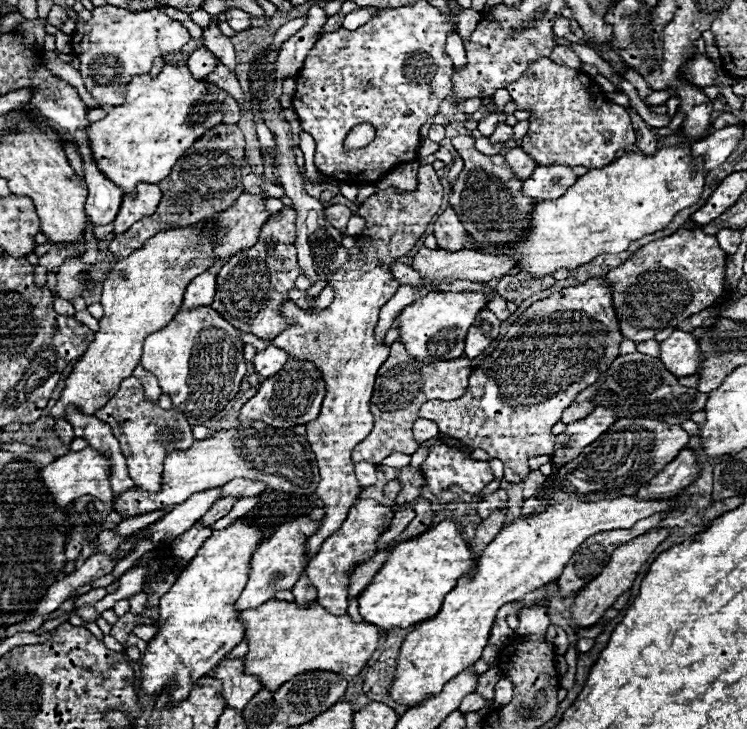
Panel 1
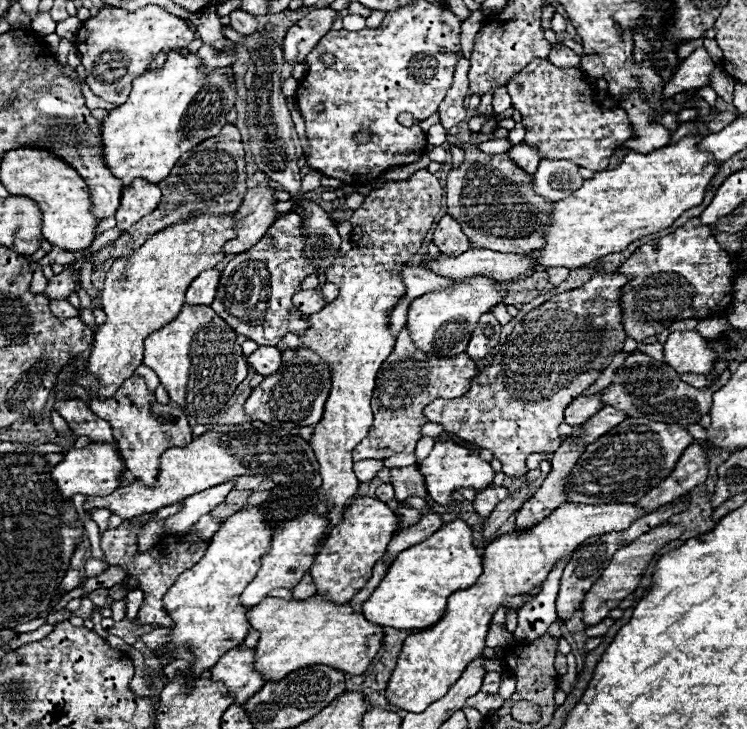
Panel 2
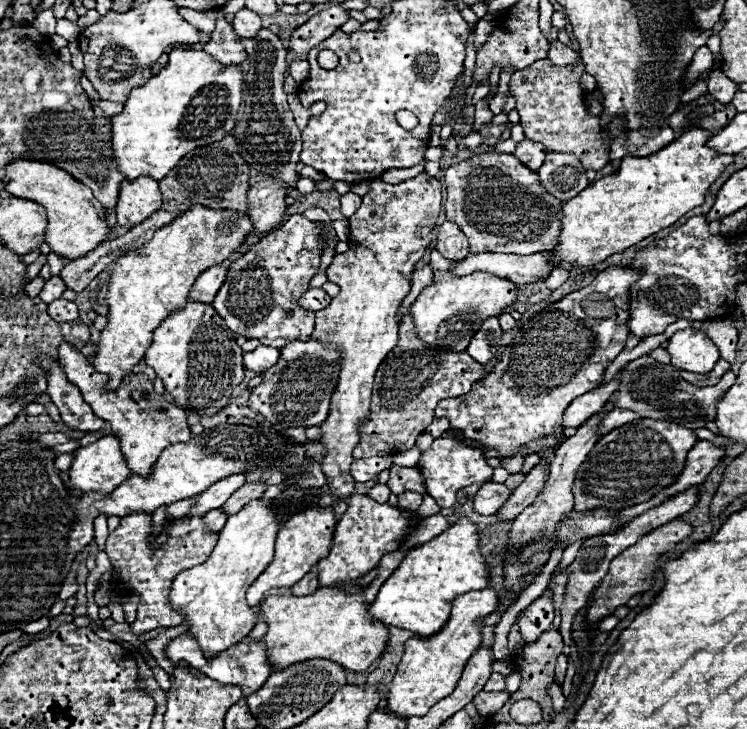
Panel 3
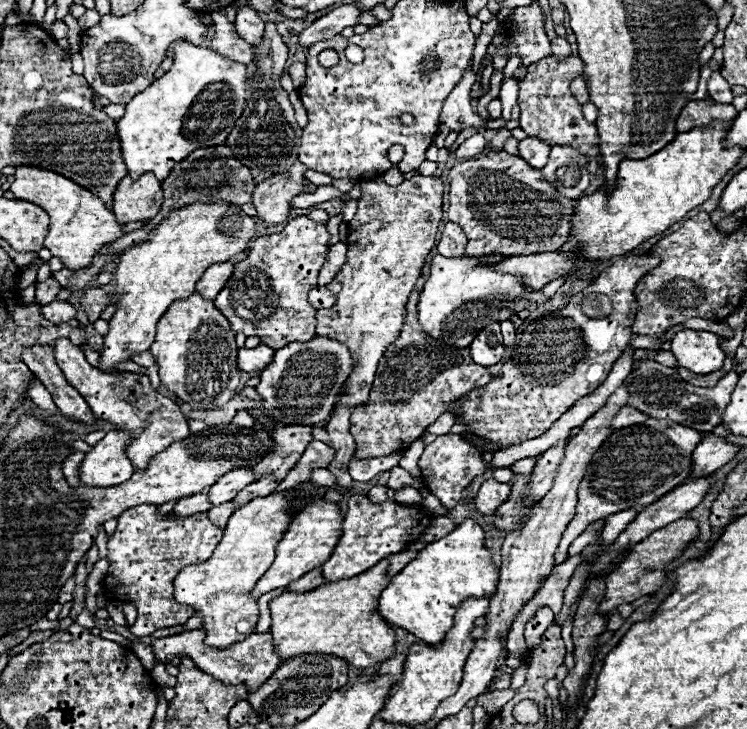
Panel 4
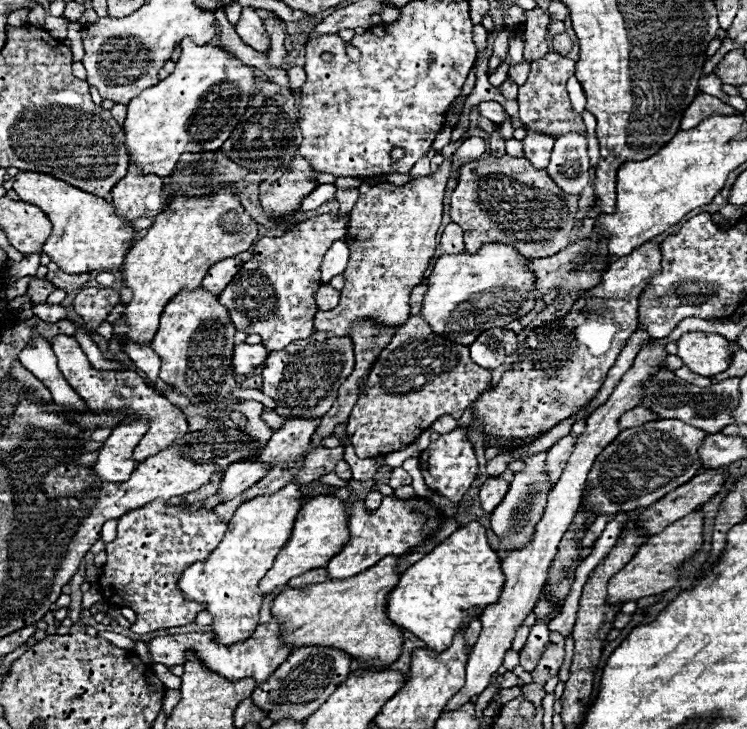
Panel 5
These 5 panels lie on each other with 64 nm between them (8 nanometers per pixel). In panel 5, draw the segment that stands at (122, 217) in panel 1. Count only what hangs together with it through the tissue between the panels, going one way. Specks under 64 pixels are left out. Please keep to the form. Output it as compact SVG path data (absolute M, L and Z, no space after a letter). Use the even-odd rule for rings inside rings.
M130 164L128 174L110 192L118 216L128 220L158 216L168 206L168 196L164 194L162 186L162 178L154 174L142 174L138 172L138 166Z

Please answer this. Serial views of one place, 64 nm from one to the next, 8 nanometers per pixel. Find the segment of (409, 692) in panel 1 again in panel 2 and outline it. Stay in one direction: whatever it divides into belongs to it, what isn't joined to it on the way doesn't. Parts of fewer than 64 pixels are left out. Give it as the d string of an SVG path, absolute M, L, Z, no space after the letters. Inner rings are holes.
M562 504L544 522L526 532L510 532L486 546L484 552L484 572L478 584L472 588L454 592L448 598L446 614L440 624L416 632L404 640L398 664L386 688L386 698L392 706L406 712L424 712L434 700L440 700L454 680L464 672L464 668L482 654L486 632L492 614L512 596L526 594L540 586L548 572L564 558L570 550L578 548L588 536L598 536L602 532L616 532L618 528L628 528L638 516L648 514L634 504Z

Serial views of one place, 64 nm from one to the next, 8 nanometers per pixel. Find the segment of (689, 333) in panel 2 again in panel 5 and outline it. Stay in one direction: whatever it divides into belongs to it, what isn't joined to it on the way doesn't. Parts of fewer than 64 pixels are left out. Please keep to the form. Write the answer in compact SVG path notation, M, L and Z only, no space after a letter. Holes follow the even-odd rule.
M688 332L678 340L678 356L694 374L716 376L730 366L730 340L712 332Z

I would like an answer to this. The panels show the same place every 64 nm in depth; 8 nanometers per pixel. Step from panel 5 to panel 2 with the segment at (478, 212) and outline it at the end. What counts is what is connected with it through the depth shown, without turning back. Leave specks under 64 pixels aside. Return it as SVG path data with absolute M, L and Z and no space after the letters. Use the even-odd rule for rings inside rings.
M452 138L454 144L462 146L466 160L450 170L446 176L446 206L448 214L460 222L460 228L470 238L472 248L490 248L494 252L518 252L530 254L540 250L544 244L546 216L554 208L552 200L546 200L530 188L532 176L522 172L510 156L506 154L484 154L474 144L460 144ZM490 206L490 208L474 208Z

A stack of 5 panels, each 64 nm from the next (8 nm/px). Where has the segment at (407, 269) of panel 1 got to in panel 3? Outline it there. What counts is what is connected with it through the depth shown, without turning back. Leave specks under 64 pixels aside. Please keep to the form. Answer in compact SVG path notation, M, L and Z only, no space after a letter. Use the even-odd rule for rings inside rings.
M424 266L424 268L420 268L420 270L414 270L414 274L412 274L412 288L410 288L410 294L406 296L404 306L402 306L400 310L406 312L406 310L412 306L412 302L418 298L418 294L420 294L430 282L432 282L432 270L430 270L428 266Z

